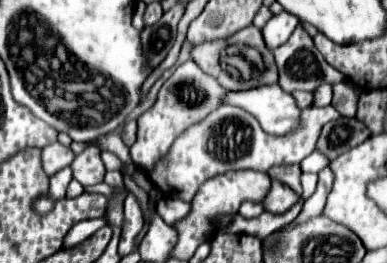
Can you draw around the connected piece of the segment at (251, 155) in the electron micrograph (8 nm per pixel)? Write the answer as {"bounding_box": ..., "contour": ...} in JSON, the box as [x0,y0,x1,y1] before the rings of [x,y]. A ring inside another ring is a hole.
{"bounding_box":[150,104,340,202],"contour":[[[224,104],[210,116],[206,116],[200,124],[190,126],[176,138],[174,146],[168,152],[168,158],[162,158],[158,162],[158,166],[150,174],[150,180],[166,198],[180,198],[184,202],[190,202],[198,192],[200,184],[228,170],[250,168],[268,172],[268,168],[272,166],[300,164],[308,154],[316,150],[322,126],[330,120],[336,120],[338,116],[340,114],[334,106],[310,106],[302,114],[302,128],[298,132],[288,136],[268,136],[258,126],[258,120],[252,114],[246,114],[246,110],[238,106]]]}

